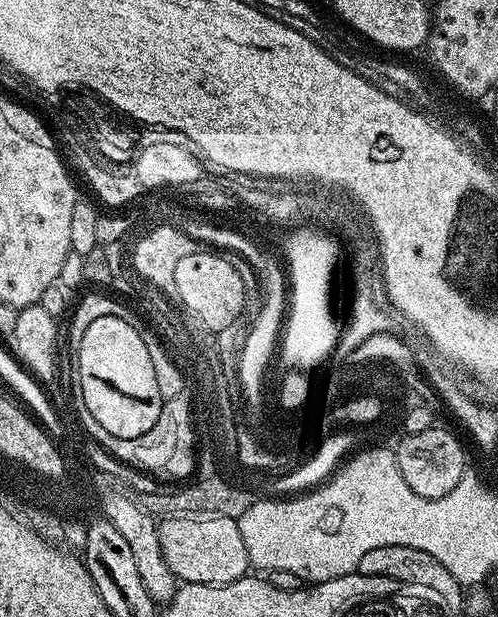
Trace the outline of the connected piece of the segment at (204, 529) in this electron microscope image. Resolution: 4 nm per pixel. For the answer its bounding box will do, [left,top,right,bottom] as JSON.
[159,514,249,584]

